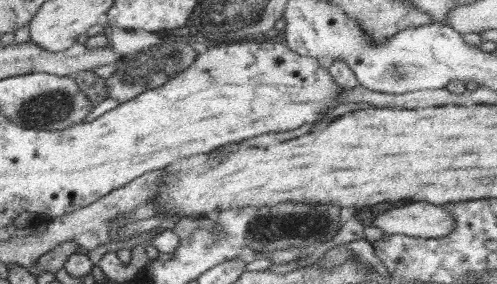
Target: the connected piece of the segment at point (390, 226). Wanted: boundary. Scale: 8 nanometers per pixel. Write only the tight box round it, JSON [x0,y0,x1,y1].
[371,202,455,239]

